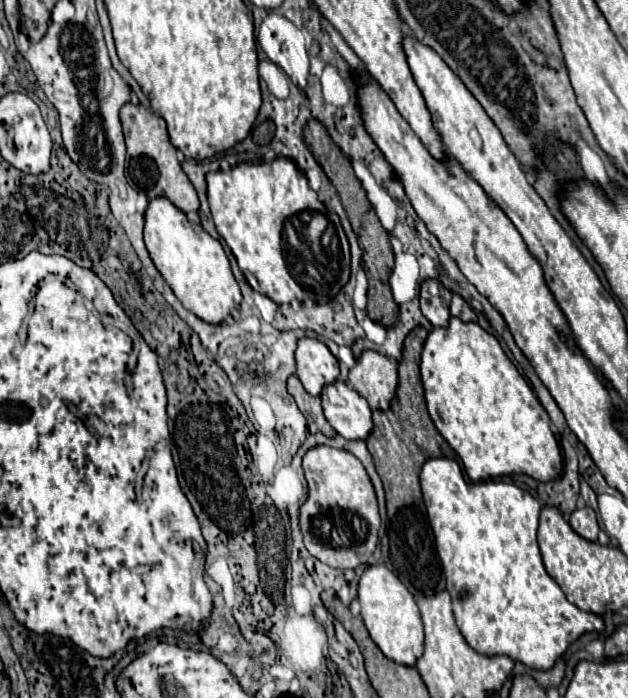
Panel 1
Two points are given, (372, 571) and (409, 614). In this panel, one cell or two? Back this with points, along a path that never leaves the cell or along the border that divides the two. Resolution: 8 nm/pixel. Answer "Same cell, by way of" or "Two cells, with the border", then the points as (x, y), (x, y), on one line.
Same cell, by way of (384, 598)

